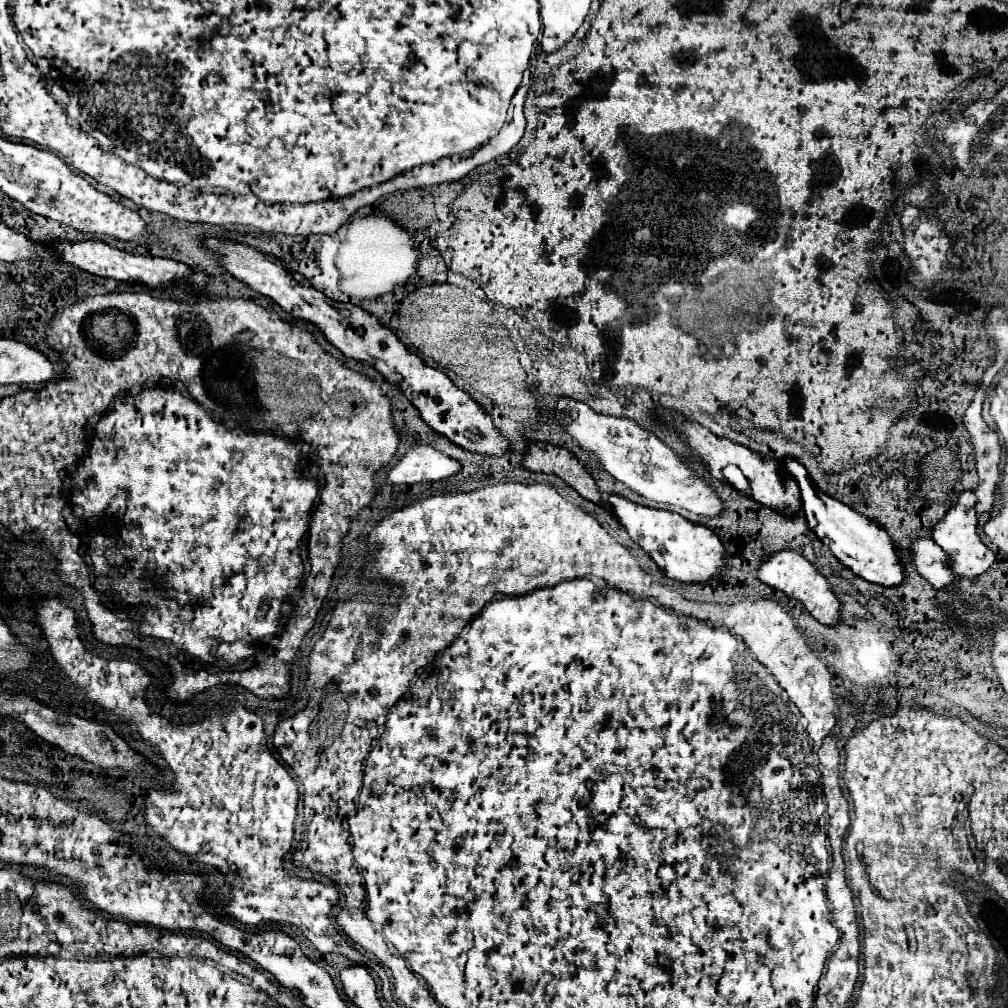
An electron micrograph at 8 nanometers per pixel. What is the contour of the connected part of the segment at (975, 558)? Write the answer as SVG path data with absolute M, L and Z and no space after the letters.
M963 490L959 494L957 502L951 504L951 508L945 512L945 516L941 520L937 520L931 530L931 538L947 554L947 562L949 562L951 570L955 570L957 576L969 576L969 578L983 574L995 562L995 554L981 542L981 538L977 534L977 514L973 510L973 504L975 504L975 494L969 490Z

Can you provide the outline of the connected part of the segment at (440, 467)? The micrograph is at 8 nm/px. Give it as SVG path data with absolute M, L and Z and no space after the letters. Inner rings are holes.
M417 444L409 448L387 472L387 480L389 484L435 482L457 474L459 468L459 460L435 450L429 444Z

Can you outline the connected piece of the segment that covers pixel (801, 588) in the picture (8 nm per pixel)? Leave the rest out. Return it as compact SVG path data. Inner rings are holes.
M785 550L775 552L775 554L767 556L767 558L757 566L757 572L755 572L755 574L757 574L757 578L759 578L761 582L765 582L767 586L771 586L771 588L775 588L775 590L781 590L781 592L785 592L787 596L799 600L799 602L809 610L809 614L811 614L815 620L819 620L819 622L823 622L823 624L829 624L829 626L837 624L837 620L839 620L839 600L837 600L837 596L833 594L829 582L827 582L827 580L813 568L813 564L807 562L801 554L797 554L797 552L785 552Z

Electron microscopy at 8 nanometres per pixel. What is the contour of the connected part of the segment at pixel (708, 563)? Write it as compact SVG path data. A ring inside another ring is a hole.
M609 494L609 504L613 506L615 518L625 526L629 536L651 556L659 556L657 566L675 580L681 582L705 582L715 576L723 566L723 544L717 534L697 522L685 520L677 512L647 508L643 504L635 504L621 494Z

